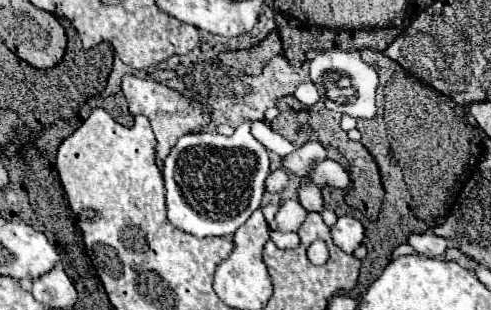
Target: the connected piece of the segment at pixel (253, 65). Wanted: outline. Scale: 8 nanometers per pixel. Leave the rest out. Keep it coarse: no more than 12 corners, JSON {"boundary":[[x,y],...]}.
{"boundary":[[269,34],[249,50],[221,52],[225,66],[259,74],[281,54],[279,34]]}

